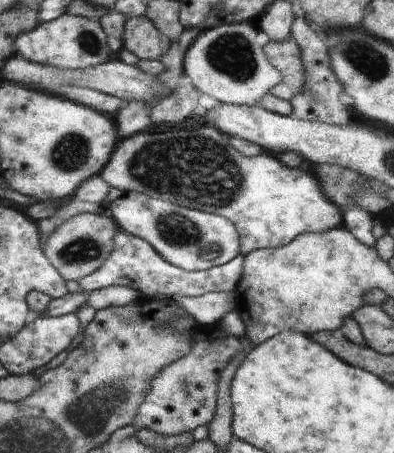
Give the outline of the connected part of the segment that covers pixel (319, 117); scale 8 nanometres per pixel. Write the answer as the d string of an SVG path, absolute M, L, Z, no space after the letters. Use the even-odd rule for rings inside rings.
M295 18L291 27L291 37L301 47L301 60L305 68L303 90L289 101L292 116L301 120L324 122L337 126L345 126L350 123L346 107L340 102L344 84L336 79L334 71L330 67L329 49L326 48L320 36L314 32L312 26L302 19Z

